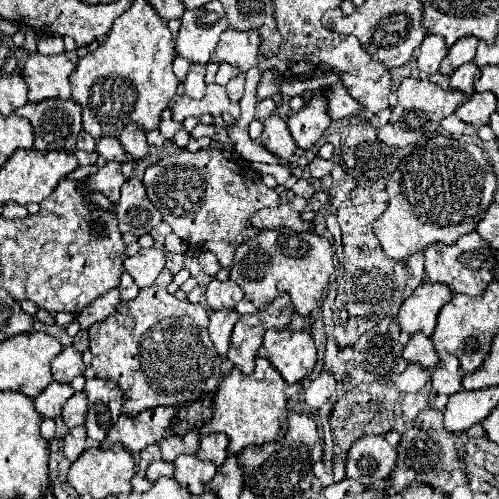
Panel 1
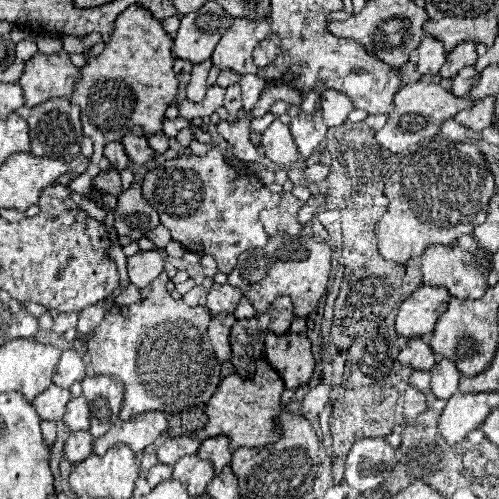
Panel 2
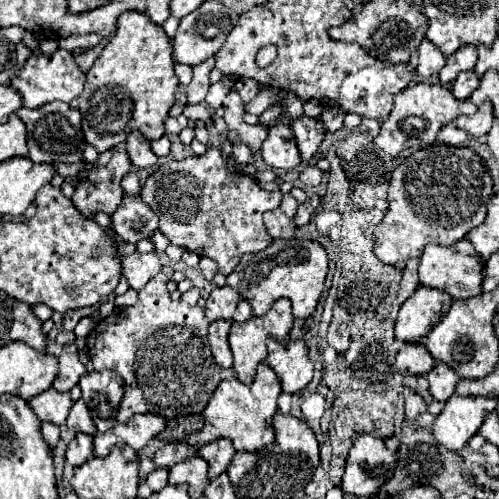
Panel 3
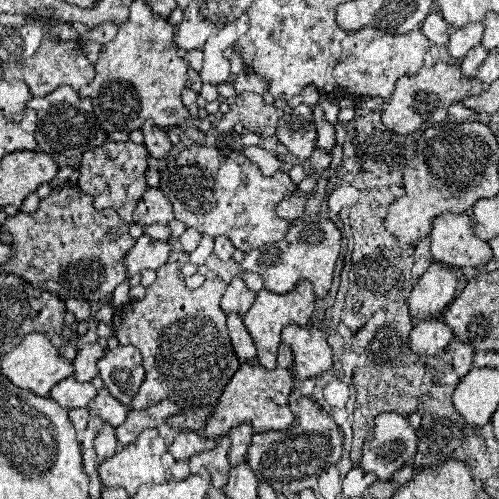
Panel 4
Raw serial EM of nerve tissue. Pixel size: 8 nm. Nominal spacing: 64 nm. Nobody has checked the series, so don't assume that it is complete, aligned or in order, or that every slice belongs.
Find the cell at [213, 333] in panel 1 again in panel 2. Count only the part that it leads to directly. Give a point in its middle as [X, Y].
[219, 330]

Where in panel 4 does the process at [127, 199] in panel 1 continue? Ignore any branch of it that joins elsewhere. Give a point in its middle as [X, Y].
[153, 208]

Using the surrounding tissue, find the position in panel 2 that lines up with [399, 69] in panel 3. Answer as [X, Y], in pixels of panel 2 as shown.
[399, 69]

